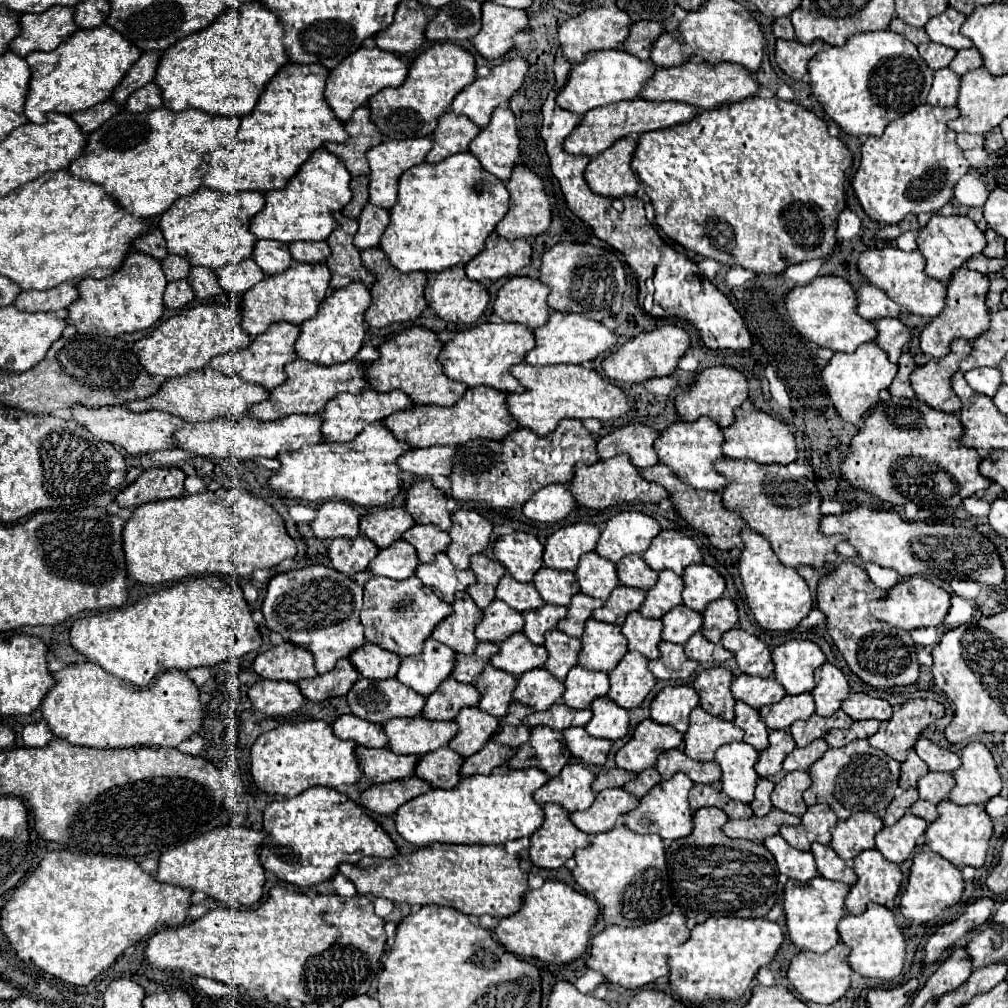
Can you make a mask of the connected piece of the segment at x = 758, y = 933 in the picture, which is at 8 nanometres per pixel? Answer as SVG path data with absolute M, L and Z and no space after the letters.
M708 918L690 930L690 940L668 954L670 988L690 1006L710 1000L738 1000L760 966L770 964L784 938L784 928L766 918Z

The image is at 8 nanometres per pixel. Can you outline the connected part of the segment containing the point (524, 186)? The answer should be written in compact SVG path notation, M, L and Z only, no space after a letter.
M514 166L510 180L506 182L506 188L510 192L510 210L498 222L496 234L508 240L514 240L514 238L538 236L546 232L546 228L550 226L550 204L548 204L548 196L544 194L542 180L534 172L526 170L524 166Z

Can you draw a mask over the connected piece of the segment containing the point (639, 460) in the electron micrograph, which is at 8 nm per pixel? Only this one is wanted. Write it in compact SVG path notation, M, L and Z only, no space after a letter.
M626 424L622 428L616 428L614 432L598 438L596 452L600 458L612 458L616 454L628 454L630 462L636 468L654 466L658 462L658 456L652 448L654 438L658 438L658 432L644 426L644 424Z

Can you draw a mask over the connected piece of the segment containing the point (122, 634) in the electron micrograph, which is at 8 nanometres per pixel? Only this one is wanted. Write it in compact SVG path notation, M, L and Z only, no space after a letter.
M198 576L192 580L178 582L166 590L158 590L132 606L78 618L70 628L70 644L76 652L104 668L108 674L134 686L148 686L156 674L170 668L188 670L196 666L214 666L218 662L240 658L246 652L258 650L262 644L262 636L250 614L252 612L236 580L228 584L216 576Z

